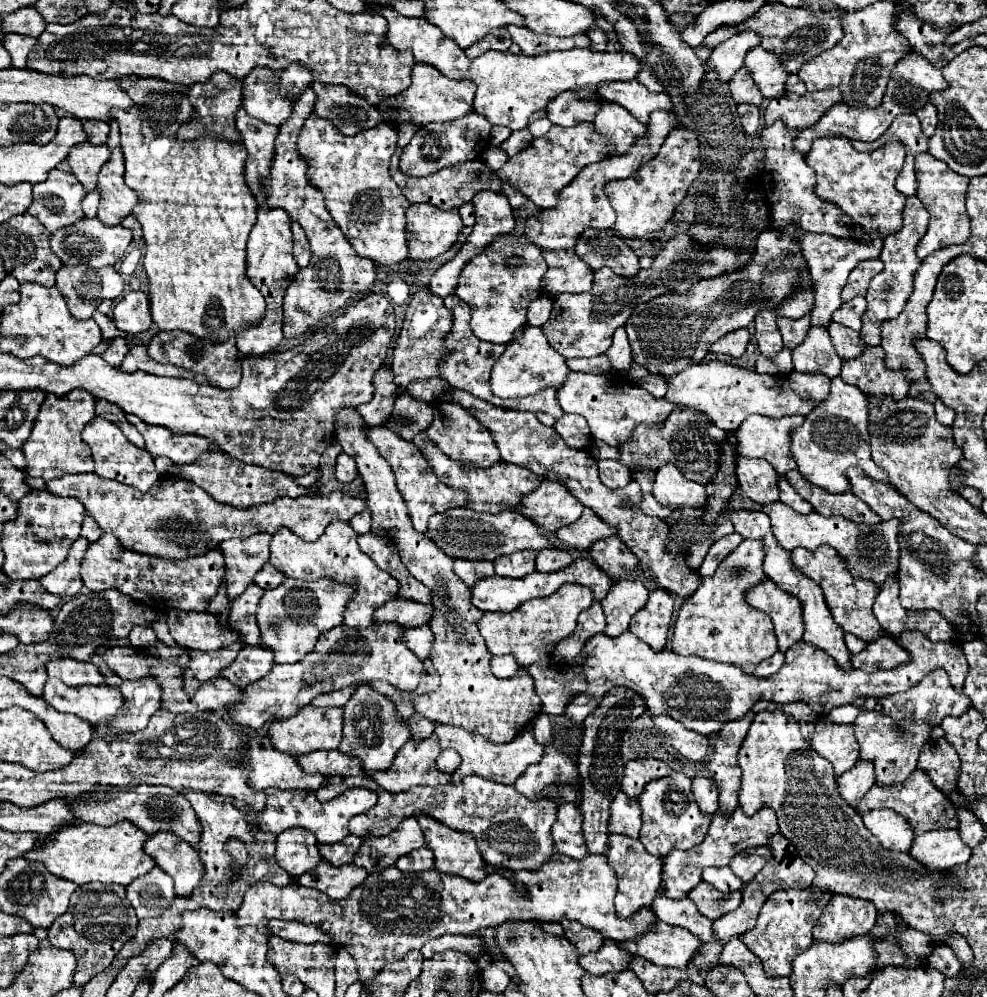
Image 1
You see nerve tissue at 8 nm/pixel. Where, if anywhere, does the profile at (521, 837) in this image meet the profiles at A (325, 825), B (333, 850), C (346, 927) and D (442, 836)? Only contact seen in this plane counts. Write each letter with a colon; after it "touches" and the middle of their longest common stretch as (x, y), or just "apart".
A: touches (344, 792)
B: touches (356, 835)
C: touches (536, 868)
D: touches (455, 830)

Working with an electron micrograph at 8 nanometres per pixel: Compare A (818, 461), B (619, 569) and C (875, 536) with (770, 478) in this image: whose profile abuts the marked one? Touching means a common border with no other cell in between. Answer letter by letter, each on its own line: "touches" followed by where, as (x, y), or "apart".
A: apart
B: apart
C: touches (770, 503)

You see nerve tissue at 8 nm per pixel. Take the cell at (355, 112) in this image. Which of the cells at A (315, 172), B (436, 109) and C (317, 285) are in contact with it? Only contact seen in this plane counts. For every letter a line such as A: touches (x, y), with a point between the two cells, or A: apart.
A: touches (341, 131)
B: touches (381, 113)
C: touches (315, 97)

